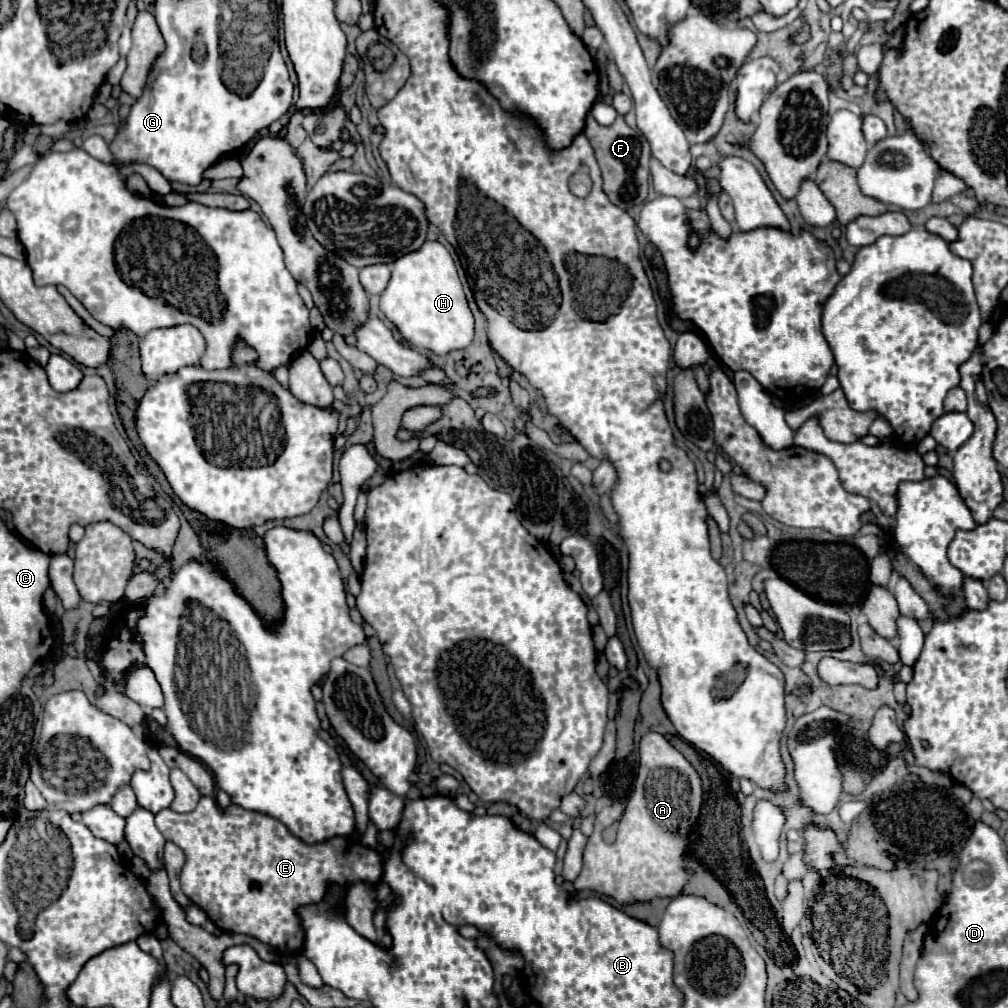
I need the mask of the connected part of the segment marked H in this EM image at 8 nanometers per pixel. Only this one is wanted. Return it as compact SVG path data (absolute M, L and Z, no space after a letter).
M426 240L416 252L408 252L408 256L392 262L392 278L380 296L380 310L396 324L404 340L440 356L466 348L474 336L474 316L468 308L454 260L438 240Z

